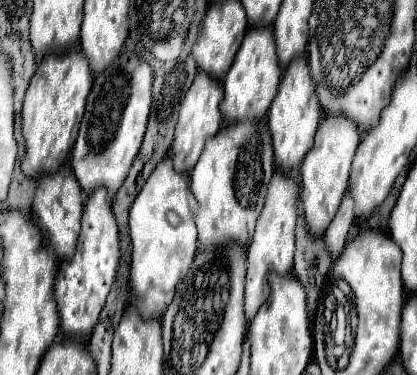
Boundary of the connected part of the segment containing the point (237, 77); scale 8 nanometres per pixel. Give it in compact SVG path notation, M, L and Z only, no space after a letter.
M250 26L234 58L234 64L224 78L224 100L222 100L224 120L238 122L238 120L248 120L248 118L262 118L268 112L272 98L278 92L280 76L282 76L282 70L278 64L278 56L274 56L272 28Z

